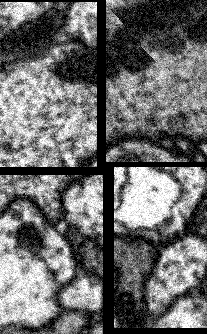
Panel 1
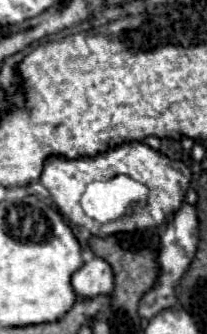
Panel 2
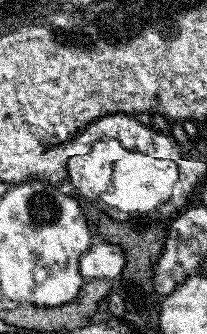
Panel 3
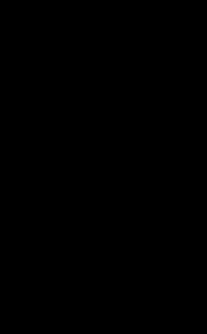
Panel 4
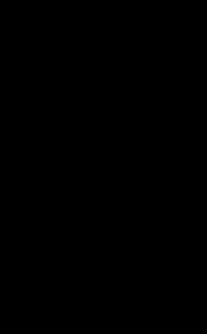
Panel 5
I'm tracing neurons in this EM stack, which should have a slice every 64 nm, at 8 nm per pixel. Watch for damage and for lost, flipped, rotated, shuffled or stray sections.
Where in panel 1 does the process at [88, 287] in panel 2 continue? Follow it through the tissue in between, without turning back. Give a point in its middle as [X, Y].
[86, 294]

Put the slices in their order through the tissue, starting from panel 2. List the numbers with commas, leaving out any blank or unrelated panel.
2, 3, 1

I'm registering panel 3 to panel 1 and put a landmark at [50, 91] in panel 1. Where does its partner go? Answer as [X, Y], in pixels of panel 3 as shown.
[36, 62]

